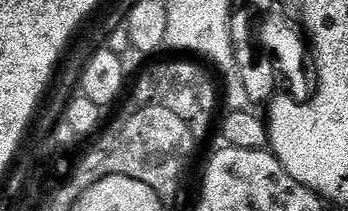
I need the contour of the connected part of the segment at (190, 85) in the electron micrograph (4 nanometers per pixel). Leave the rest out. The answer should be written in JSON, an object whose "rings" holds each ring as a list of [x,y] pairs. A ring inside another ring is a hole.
{"rings":[[[195,60],[164,61],[161,65],[152,65],[136,81],[132,89],[133,110],[145,109],[151,105],[166,107],[182,119],[198,139],[204,139],[212,125],[212,116],[216,113],[216,85],[208,78],[204,69],[195,65]]]}

